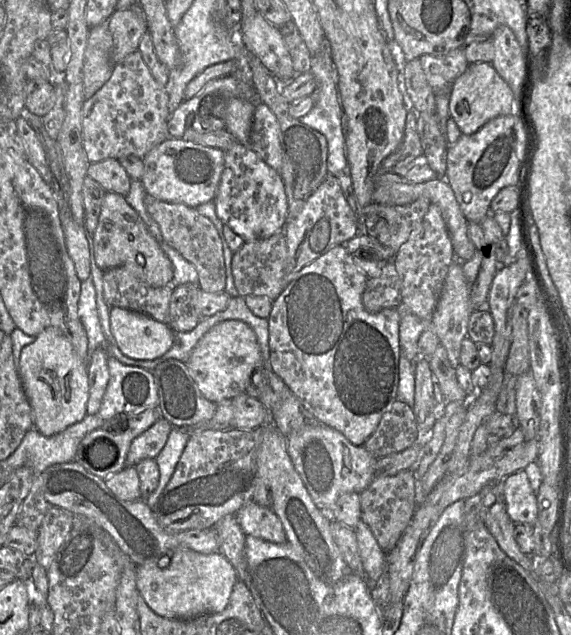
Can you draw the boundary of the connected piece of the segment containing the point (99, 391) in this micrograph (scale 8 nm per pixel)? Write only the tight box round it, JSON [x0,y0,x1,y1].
[87,347,109,414]

